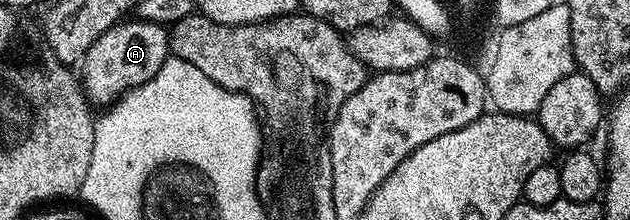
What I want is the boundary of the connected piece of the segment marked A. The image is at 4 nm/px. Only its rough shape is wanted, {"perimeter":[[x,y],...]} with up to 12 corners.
{"perimeter":[[141,18],[104,30],[80,61],[95,103],[158,73],[171,55],[163,25]]}

